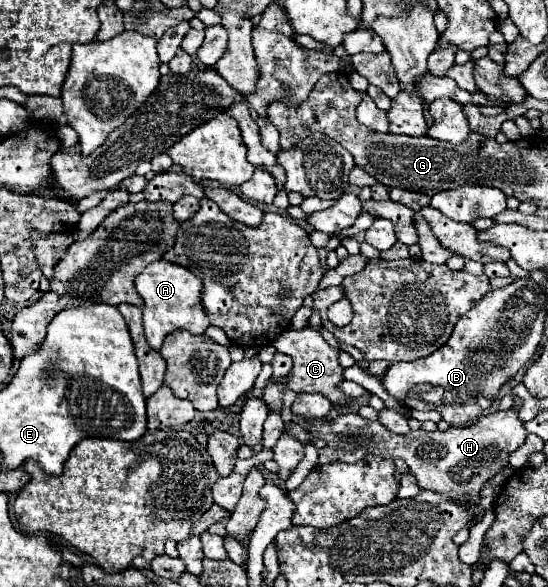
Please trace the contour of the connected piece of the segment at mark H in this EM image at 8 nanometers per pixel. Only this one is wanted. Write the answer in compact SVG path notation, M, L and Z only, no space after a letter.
M514 409L488 413L470 427L450 427L444 433L438 429L432 433L418 429L406 435L394 435L390 433L390 429L382 427L382 423L364 419L356 413L338 415L332 423L328 419L310 419L304 423L304 427L310 431L310 435L314 435L314 439L326 441L326 447L322 447L318 455L322 465L342 459L360 461L368 453L384 459L404 459L422 489L438 491L448 499L470 495L474 499L474 517L478 515L478 491L488 479L504 469L504 465L508 463L508 455L518 449L528 435L524 423Z

